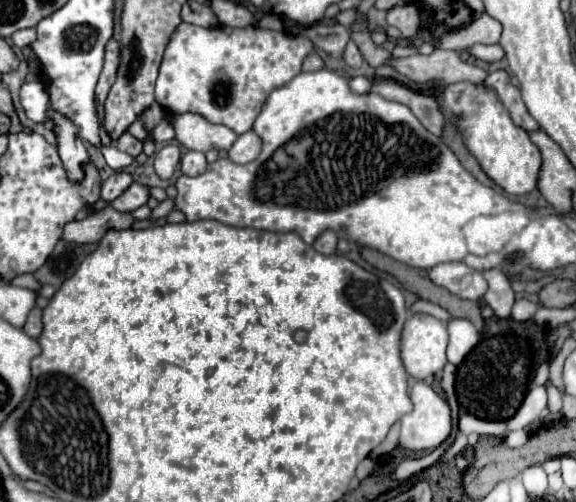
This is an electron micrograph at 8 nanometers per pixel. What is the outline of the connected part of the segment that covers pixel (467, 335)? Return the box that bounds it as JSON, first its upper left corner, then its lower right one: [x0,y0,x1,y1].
[447,322,477,364]

